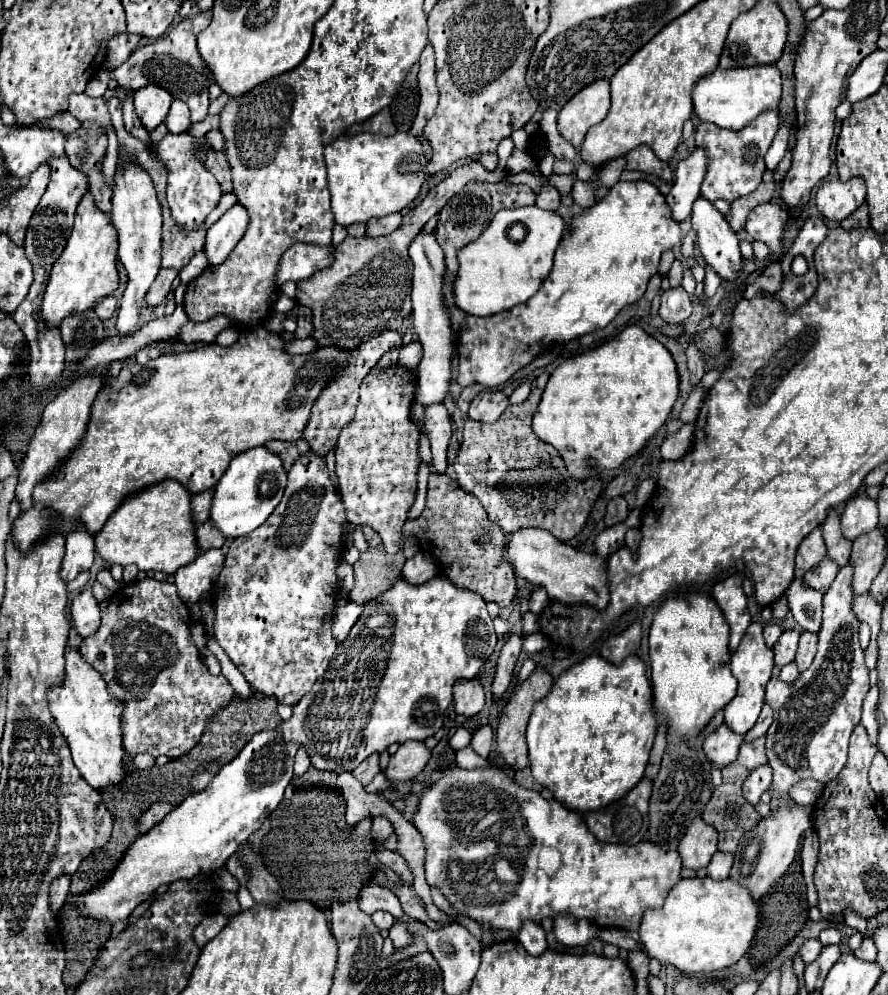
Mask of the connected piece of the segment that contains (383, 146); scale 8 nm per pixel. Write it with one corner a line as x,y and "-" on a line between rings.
360,133
356,137
338,137
326,147
324,159
332,213
336,223
344,227
408,209
426,179
426,157
420,141
412,133
394,133
390,137

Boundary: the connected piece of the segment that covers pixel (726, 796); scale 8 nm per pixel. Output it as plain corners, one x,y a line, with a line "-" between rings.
756,739
754,743
742,743
738,759
736,759
734,763
730,763
730,767
724,767
724,769
722,769
722,785
714,789
712,799
708,801
708,805
706,805
706,809
704,809
702,819
704,819
706,823
710,823
710,825
718,831
718,835
720,835
718,845
720,845
720,851
724,851
724,853
732,853
732,855
734,855
736,849
738,849
740,839
742,839
746,833
750,833
750,829
754,829
754,827
762,821
762,817
756,813
754,805
750,805
750,803
742,797
742,783
744,783
744,779
750,775
752,769
756,769
758,765
764,765
764,763
766,763
764,739

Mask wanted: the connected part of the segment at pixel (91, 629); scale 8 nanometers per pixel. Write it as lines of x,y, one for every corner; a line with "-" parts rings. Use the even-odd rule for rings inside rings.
86,587
70,603
70,621
80,637
90,637
100,627
100,607
92,591

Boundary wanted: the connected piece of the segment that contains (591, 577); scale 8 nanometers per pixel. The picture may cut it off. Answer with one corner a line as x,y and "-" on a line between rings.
522,527
518,531
508,533
502,547
502,557
512,565
518,577
538,587
544,587
550,599
558,599
564,603
590,603
598,609
606,607
608,603
606,573
604,573
606,561
558,541
546,529

